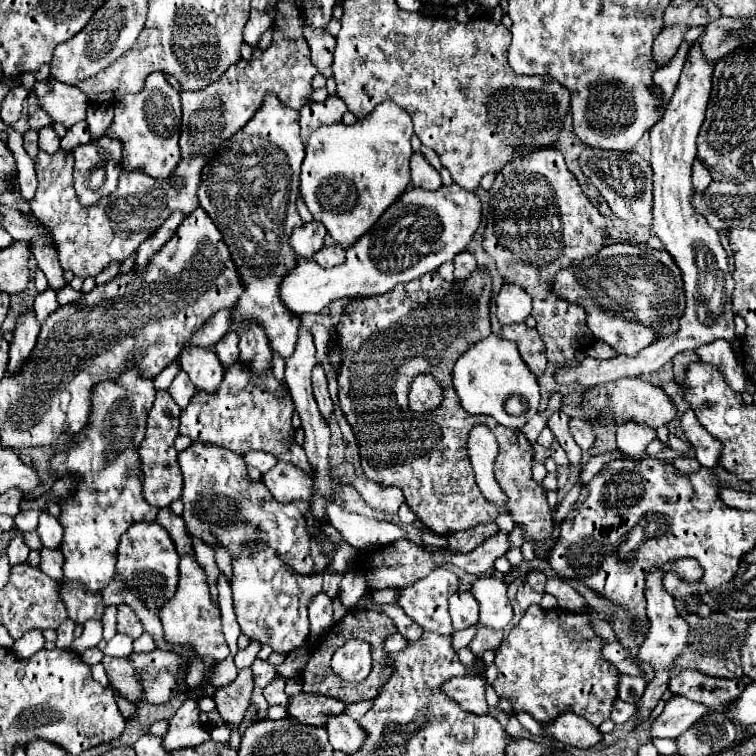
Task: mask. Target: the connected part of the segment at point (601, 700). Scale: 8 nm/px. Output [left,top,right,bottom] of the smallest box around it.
[493,604,617,726]

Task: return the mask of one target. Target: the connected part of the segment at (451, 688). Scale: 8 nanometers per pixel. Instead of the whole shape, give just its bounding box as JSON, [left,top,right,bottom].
[443,676,489,714]

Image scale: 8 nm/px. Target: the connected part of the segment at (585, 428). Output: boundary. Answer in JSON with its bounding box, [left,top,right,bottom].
[569,418,595,450]

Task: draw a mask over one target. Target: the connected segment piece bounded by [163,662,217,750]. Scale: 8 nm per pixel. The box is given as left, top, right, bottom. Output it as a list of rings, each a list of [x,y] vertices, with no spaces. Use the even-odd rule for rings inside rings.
[[[217,662],[207,666],[205,670],[205,682],[197,688],[189,688],[187,700],[183,706],[175,712],[175,716],[169,720],[169,730],[163,736],[163,746],[167,750],[177,750],[177,748],[197,748],[199,744],[205,744],[209,740],[209,732],[201,726],[199,722],[199,700],[205,694],[205,684],[211,672],[215,672]]]

